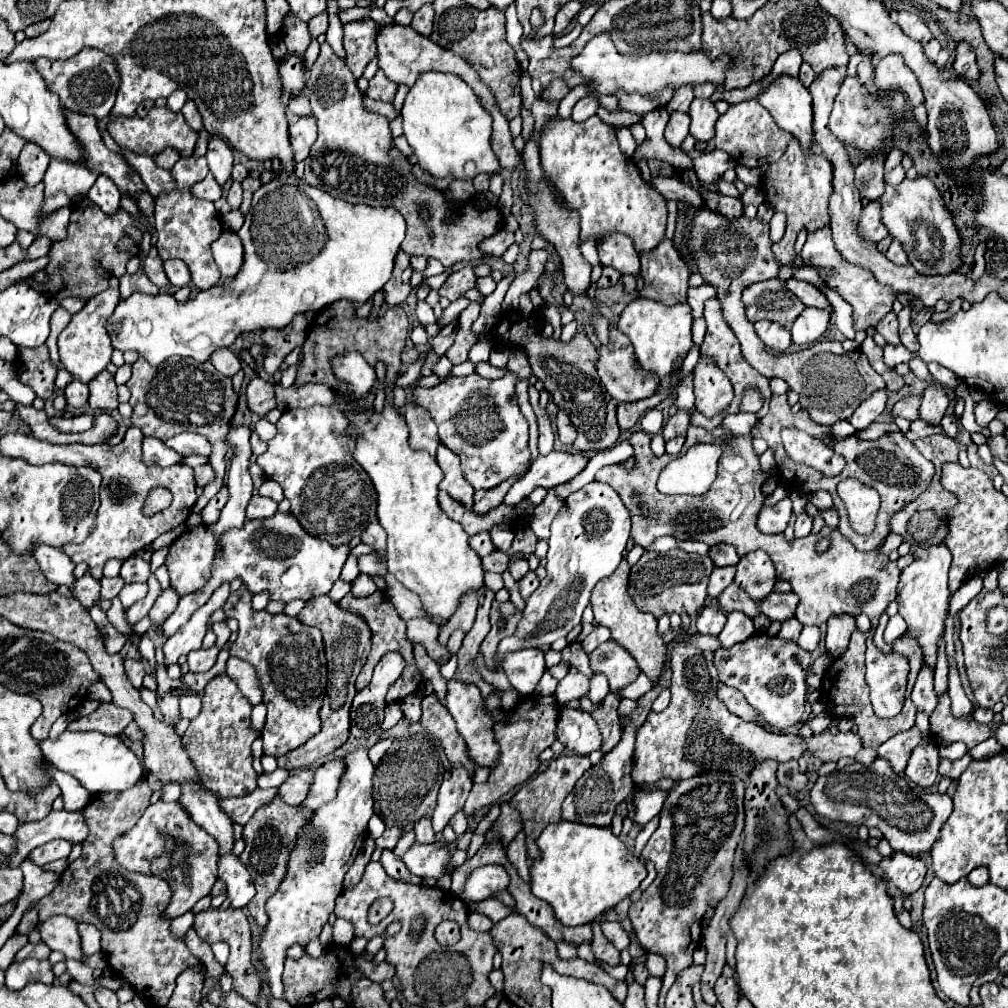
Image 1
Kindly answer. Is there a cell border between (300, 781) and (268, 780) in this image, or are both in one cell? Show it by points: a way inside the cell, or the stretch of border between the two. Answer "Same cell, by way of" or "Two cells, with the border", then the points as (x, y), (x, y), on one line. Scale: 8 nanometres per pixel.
Two cells, with the border (278, 788), (280, 787), (280, 785), (282, 785), (282, 783), (284, 783), (284, 781), (286, 781), (286, 779), (288, 779), (291, 772)

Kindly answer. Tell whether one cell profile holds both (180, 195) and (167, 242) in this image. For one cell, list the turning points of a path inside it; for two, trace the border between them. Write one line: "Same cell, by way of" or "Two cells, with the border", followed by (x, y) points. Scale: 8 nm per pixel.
Same cell, by way of (168, 242)

